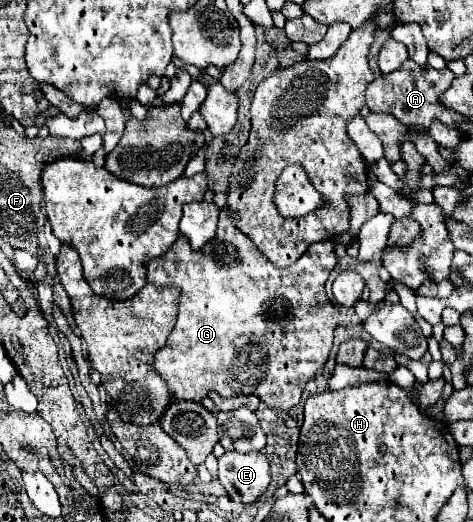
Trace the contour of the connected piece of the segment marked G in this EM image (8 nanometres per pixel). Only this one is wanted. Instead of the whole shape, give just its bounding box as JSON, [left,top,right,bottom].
[147,209,339,411]

